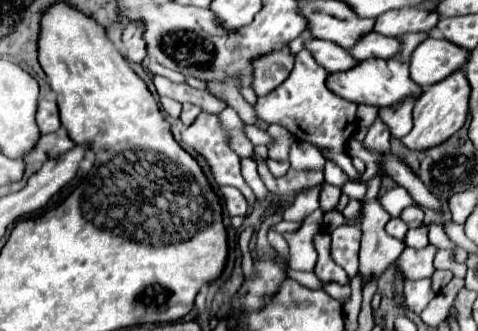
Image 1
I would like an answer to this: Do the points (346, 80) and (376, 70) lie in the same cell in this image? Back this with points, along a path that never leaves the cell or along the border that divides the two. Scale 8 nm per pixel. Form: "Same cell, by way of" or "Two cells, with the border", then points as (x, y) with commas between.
Same cell, by way of (361, 81)

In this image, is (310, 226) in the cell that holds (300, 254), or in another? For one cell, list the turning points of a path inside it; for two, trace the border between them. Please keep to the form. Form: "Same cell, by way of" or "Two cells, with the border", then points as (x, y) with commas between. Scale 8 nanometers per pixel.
Same cell, by way of (296, 244)

